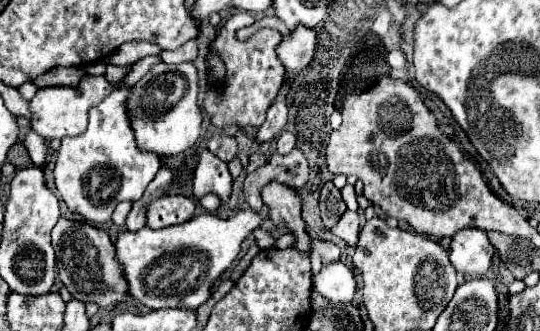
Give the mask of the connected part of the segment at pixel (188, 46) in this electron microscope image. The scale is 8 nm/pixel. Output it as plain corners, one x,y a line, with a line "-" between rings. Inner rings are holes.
188,40
178,50
172,52
162,50
158,56
162,58
162,62
192,62
196,58
196,52
198,52
198,40

